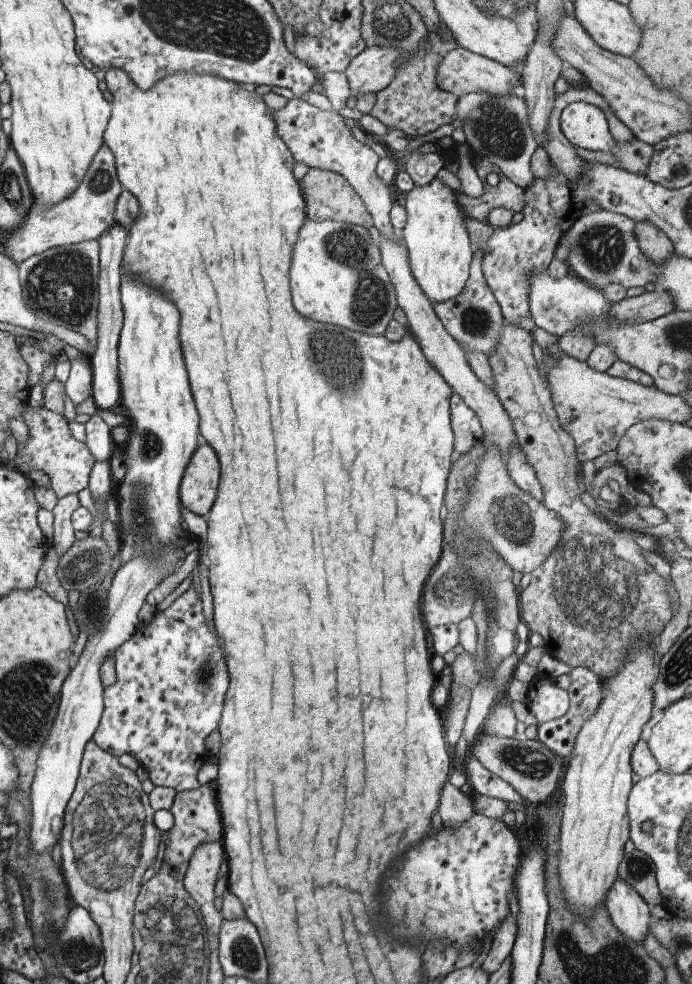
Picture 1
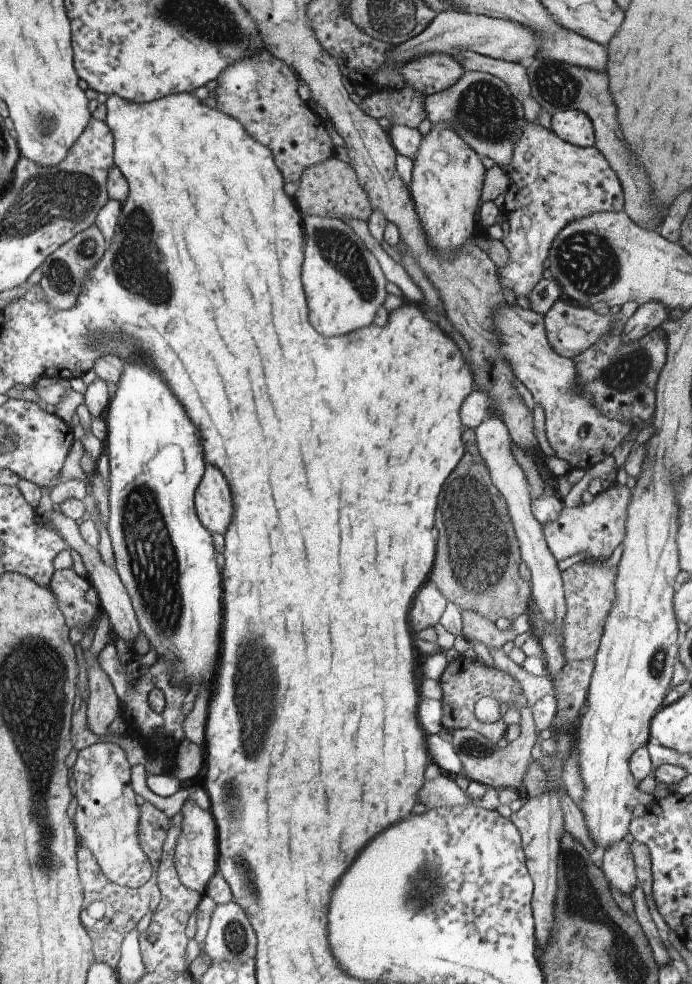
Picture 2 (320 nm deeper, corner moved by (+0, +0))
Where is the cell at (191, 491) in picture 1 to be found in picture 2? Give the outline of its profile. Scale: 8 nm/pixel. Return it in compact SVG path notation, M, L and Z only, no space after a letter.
M206 465L196 489L195 509L206 530L224 535L232 520L232 494L222 472L212 465Z

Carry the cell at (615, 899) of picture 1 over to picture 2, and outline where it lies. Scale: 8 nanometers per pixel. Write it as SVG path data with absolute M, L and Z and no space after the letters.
M622 839L600 852L600 860L610 886L629 896L638 885L631 845Z

